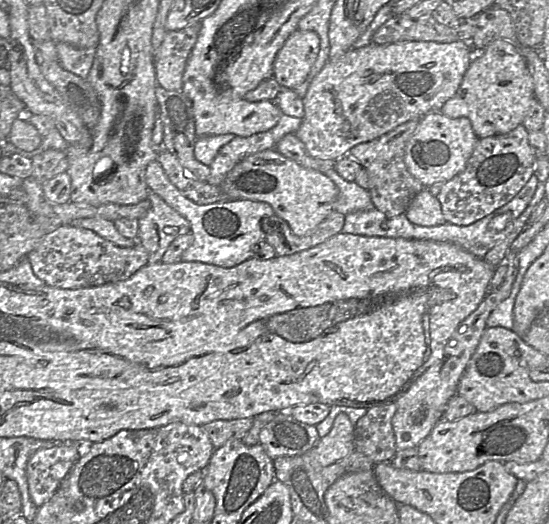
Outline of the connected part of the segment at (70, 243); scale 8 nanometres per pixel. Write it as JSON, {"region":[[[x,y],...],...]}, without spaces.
{"region":[[[72,224],[60,226],[45,235],[26,258],[40,280],[62,289],[96,287],[126,280],[148,264],[148,252],[141,244],[119,247],[91,230]]]}

